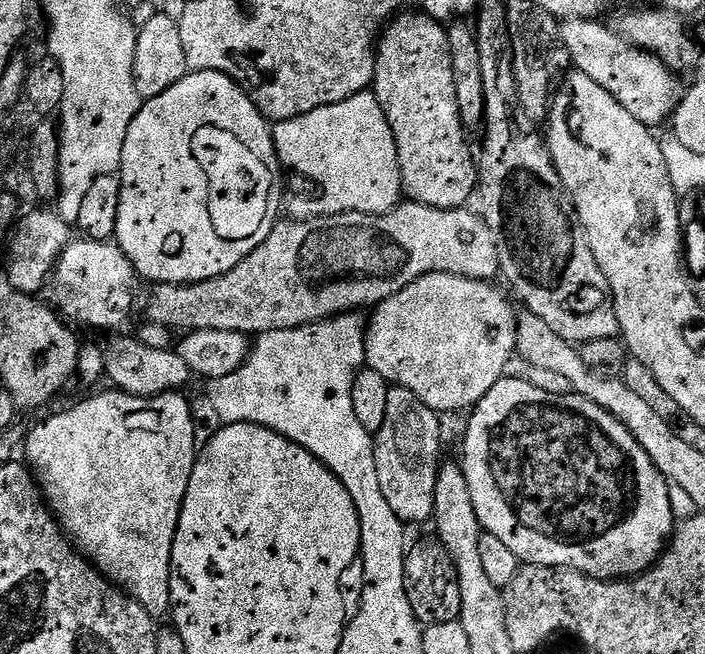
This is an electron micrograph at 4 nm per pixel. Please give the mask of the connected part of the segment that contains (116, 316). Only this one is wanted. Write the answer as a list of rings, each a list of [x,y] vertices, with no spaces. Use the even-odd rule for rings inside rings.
[[[75,239],[68,244],[52,275],[55,305],[67,314],[94,328],[114,328],[130,314],[134,306],[138,277],[132,263],[119,245],[109,241]]]

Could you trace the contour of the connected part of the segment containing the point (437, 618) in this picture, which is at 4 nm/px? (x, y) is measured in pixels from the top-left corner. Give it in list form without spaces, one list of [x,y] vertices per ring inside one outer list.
[[[439,537],[420,539],[405,553],[403,581],[417,620],[428,627],[442,622],[457,621],[461,612],[461,587],[458,586],[456,567],[449,551]]]

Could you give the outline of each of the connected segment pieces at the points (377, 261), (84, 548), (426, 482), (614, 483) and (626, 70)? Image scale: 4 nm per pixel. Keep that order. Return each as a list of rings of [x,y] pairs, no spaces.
[[[404,202],[393,210],[387,212],[384,216],[371,216],[361,212],[343,212],[342,214],[321,214],[311,216],[307,220],[293,220],[283,218],[273,223],[270,234],[258,250],[254,250],[234,270],[222,274],[218,278],[203,280],[197,284],[158,284],[151,290],[148,296],[148,316],[147,319],[154,323],[162,324],[164,327],[177,330],[200,331],[206,330],[228,330],[240,331],[247,334],[259,334],[262,332],[277,332],[278,330],[290,330],[291,328],[301,328],[307,324],[317,324],[320,320],[330,320],[334,316],[339,316],[346,312],[356,312],[364,310],[360,308],[371,309],[373,306],[380,305],[384,300],[394,294],[398,294],[404,287],[410,286],[416,279],[429,275],[432,272],[441,272],[442,274],[458,275],[466,279],[483,280],[487,282],[495,281],[495,276],[501,275],[500,259],[498,258],[498,242],[490,230],[490,226],[484,221],[483,215],[479,211],[468,212],[467,207],[462,208],[435,208],[415,202]]]
[[[111,390],[112,392],[100,392],[97,396],[88,396],[85,400],[77,402],[73,408],[44,420],[36,429],[27,433],[22,445],[23,459],[26,461],[31,473],[40,485],[44,499],[52,513],[56,517],[64,535],[72,542],[73,548],[92,565],[97,568],[104,579],[111,580],[117,588],[128,593],[133,600],[147,610],[154,618],[167,617],[172,607],[170,598],[170,570],[172,569],[172,551],[174,550],[174,538],[178,530],[178,522],[182,514],[182,506],[186,498],[186,486],[190,486],[190,474],[194,470],[194,462],[198,455],[198,440],[196,444],[196,424],[192,421],[192,408],[188,400],[180,390],[164,392],[160,396],[151,398],[137,398],[129,392]]]
[[[397,386],[389,387],[386,404],[386,419],[374,434],[374,462],[378,466],[378,483],[382,486],[382,495],[394,509],[394,514],[404,521],[405,525],[429,523],[434,510],[434,486],[438,482],[438,474],[442,457],[440,457],[440,420],[437,411],[431,409],[423,400],[415,396],[411,390]]]
[[[503,378],[475,404],[475,407],[471,409],[470,415],[472,415],[472,417],[468,420],[468,429],[464,432],[464,460],[462,459],[462,467],[466,474],[466,486],[470,486],[470,499],[474,502],[474,514],[478,514],[478,522],[480,523],[481,529],[483,529],[487,535],[498,538],[498,542],[502,542],[510,550],[514,550],[514,554],[525,565],[541,564],[547,568],[573,568],[575,572],[585,572],[586,575],[593,576],[599,580],[622,580],[640,575],[640,573],[651,568],[652,565],[659,560],[664,549],[668,547],[673,531],[678,523],[678,516],[672,513],[673,489],[670,487],[669,481],[664,479],[664,474],[658,470],[658,466],[654,466],[650,454],[646,454],[646,450],[642,450],[642,446],[634,438],[632,431],[630,431],[621,420],[616,418],[614,414],[607,412],[602,406],[592,402],[590,398],[578,396],[573,391],[563,392],[562,394],[550,394],[550,390],[538,390],[538,386],[534,386],[530,381],[523,378],[517,378],[517,380]]]
[[[565,20],[560,26],[560,37],[572,58],[575,71],[594,78],[606,94],[614,94],[638,122],[657,126],[669,119],[676,107],[680,105],[682,87],[676,81],[677,73],[636,44],[631,44],[619,31],[607,28],[594,20]]]

